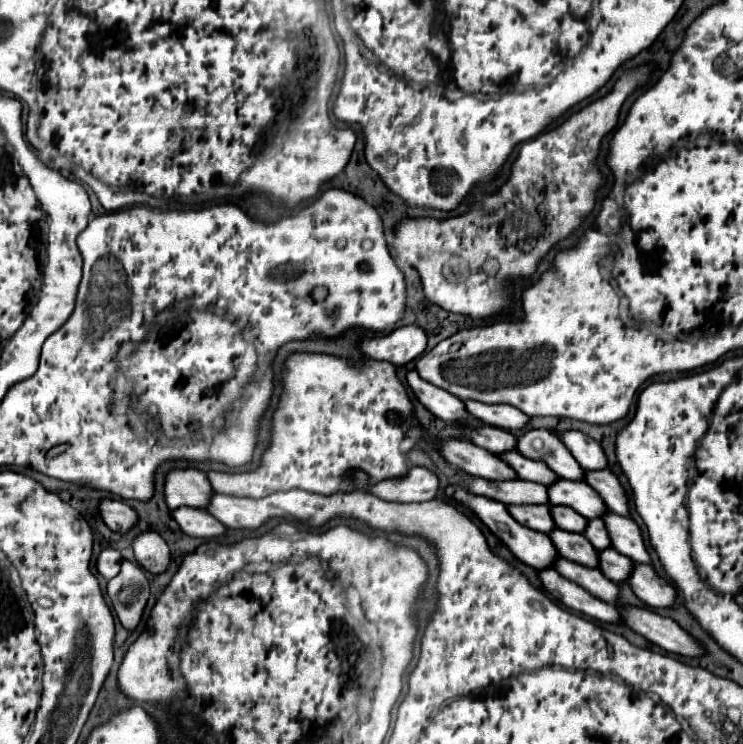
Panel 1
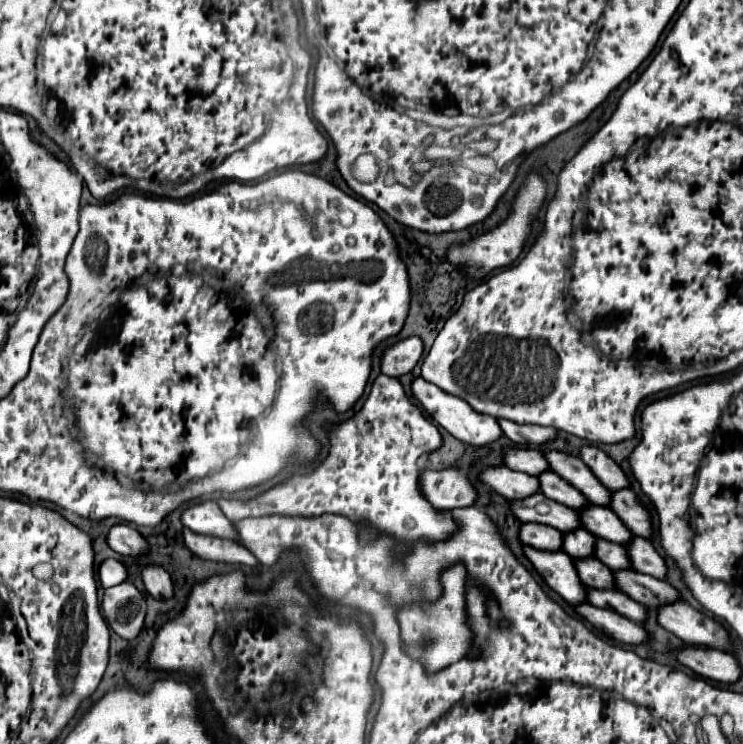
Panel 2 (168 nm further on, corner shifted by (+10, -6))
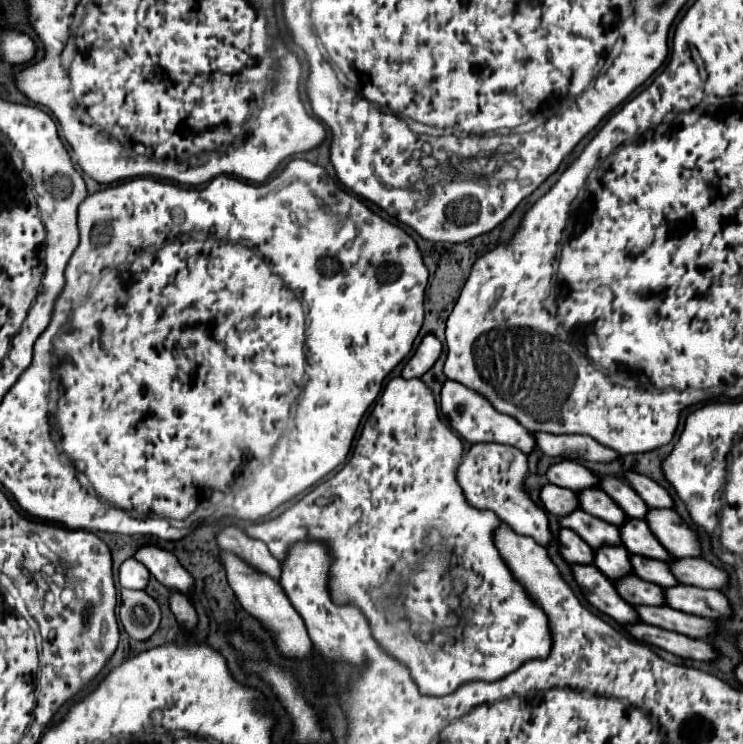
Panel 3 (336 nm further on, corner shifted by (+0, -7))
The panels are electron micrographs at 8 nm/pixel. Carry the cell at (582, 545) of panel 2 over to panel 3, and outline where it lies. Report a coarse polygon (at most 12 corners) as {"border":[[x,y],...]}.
{"border":[[623,545],[595,549],[593,565],[609,579],[631,571]]}

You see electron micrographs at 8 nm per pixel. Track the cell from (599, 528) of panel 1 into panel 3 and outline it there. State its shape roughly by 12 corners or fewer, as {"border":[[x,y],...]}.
{"border":[[631,555],[635,575],[661,587],[677,579],[659,559]]}

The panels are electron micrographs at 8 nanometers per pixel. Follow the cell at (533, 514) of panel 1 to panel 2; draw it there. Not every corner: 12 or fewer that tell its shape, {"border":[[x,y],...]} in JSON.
{"border":[[523,524],[521,542],[535,550],[561,550],[561,532],[545,524]]}

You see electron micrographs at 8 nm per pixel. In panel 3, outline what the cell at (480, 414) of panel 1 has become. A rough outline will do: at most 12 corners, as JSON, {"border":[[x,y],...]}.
{"border":[[537,431],[537,449],[551,457],[613,461],[617,451],[587,435]]}

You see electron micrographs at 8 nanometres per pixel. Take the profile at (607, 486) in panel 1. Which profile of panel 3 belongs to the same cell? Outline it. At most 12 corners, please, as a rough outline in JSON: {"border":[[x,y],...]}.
{"border":[[673,509],[647,525],[673,557],[699,557],[697,533]]}

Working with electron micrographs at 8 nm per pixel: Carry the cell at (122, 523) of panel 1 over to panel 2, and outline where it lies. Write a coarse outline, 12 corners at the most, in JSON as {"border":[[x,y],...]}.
{"border":[[125,524],[109,530],[107,542],[121,556],[149,554],[145,538]]}

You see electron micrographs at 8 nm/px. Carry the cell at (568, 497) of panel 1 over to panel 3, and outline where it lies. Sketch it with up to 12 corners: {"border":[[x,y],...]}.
{"border":[[627,517],[621,545],[635,555],[667,559],[643,519]]}

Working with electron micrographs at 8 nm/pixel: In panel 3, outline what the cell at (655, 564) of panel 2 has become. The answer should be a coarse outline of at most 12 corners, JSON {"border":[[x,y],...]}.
{"border":[[675,557],[675,579],[701,589],[721,589],[727,573],[699,557]]}

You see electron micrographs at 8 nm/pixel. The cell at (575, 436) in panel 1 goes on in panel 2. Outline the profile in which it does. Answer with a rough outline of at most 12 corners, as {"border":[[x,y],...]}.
{"border":[[595,446],[581,450],[581,460],[609,490],[629,488],[629,478]]}

